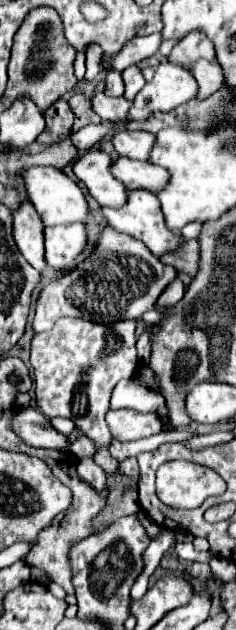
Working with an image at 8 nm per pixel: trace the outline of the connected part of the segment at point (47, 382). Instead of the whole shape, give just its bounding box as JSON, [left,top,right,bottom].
[30,317,138,527]

